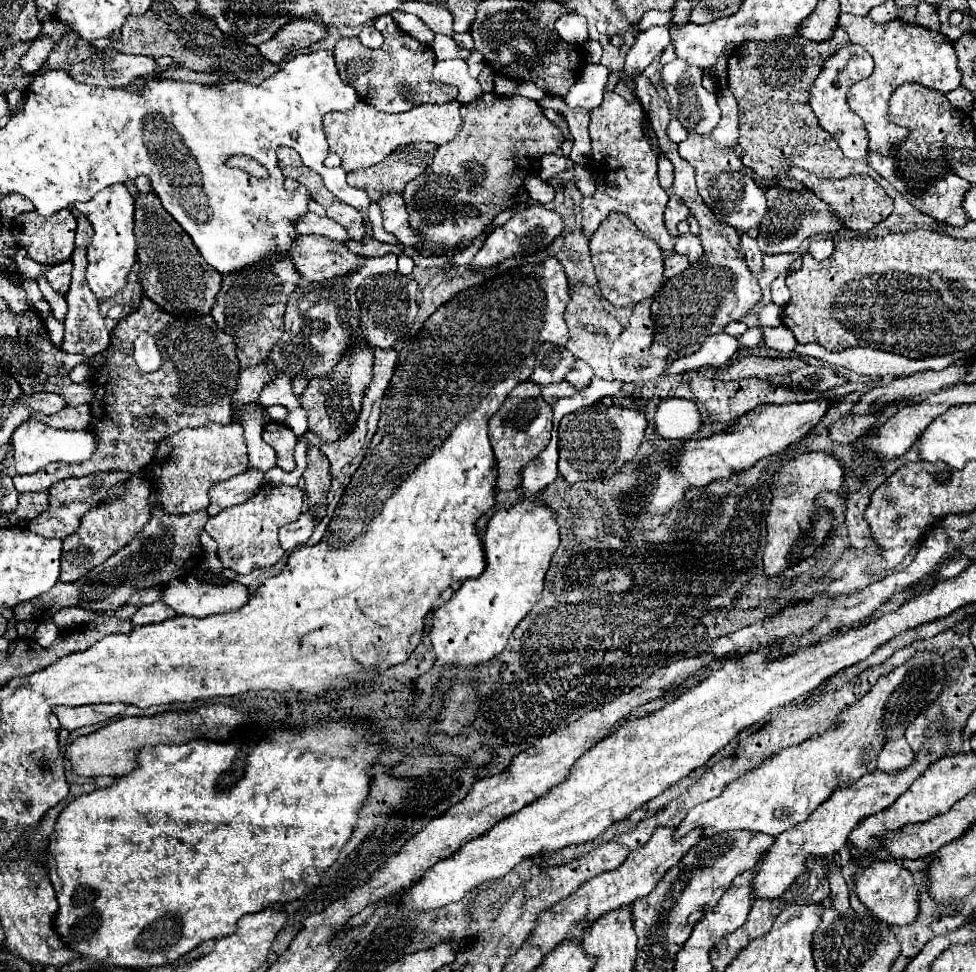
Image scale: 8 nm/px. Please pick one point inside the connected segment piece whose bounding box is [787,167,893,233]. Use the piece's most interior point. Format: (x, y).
(860, 202)

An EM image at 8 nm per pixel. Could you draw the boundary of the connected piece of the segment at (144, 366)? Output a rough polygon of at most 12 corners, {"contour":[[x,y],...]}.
{"contour":[[151,333],[133,343],[133,357],[145,373],[163,365]]}

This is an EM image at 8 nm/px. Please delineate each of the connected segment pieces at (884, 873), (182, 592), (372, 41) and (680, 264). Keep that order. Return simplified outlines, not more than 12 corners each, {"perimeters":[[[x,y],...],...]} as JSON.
{"perimeters":[[[875,861],[855,893],[889,925],[911,925],[919,887],[903,865]],[[171,579],[161,601],[177,615],[207,617],[243,607],[235,581]],[[371,23],[359,33],[361,43],[367,47],[379,47],[383,43]],[[683,255],[665,259],[665,279],[683,273],[689,261]]]}

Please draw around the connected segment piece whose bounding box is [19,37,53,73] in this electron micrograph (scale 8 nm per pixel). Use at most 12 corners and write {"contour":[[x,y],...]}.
{"contour":[[49,37],[29,47],[19,61],[25,73],[35,73],[53,49]]}

